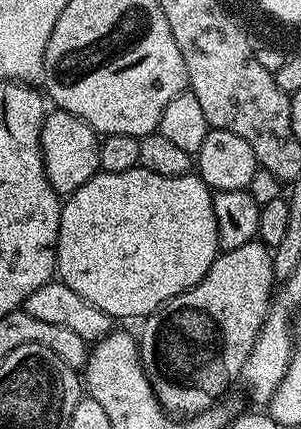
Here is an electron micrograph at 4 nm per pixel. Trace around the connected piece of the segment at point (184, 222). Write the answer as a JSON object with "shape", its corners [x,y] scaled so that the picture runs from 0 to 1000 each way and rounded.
{"shape":[[[468,387],[435,392],[422,401],[326,401],[312,415],[289,420],[246,452],[226,455],[213,464],[203,485],[203,510],[196,513],[196,550],[189,552],[189,627],[199,655],[216,657],[276,699],[316,709],[342,727],[355,727],[379,746],[402,741],[478,744],[485,737],[512,732],[548,704],[565,704],[581,690],[621,681],[701,625],[701,615],[718,606],[728,576],[721,569],[721,524],[714,522],[714,485],[708,483],[711,445],[671,420],[668,408],[631,401],[608,410],[528,410],[528,401],[488,401]]]}

